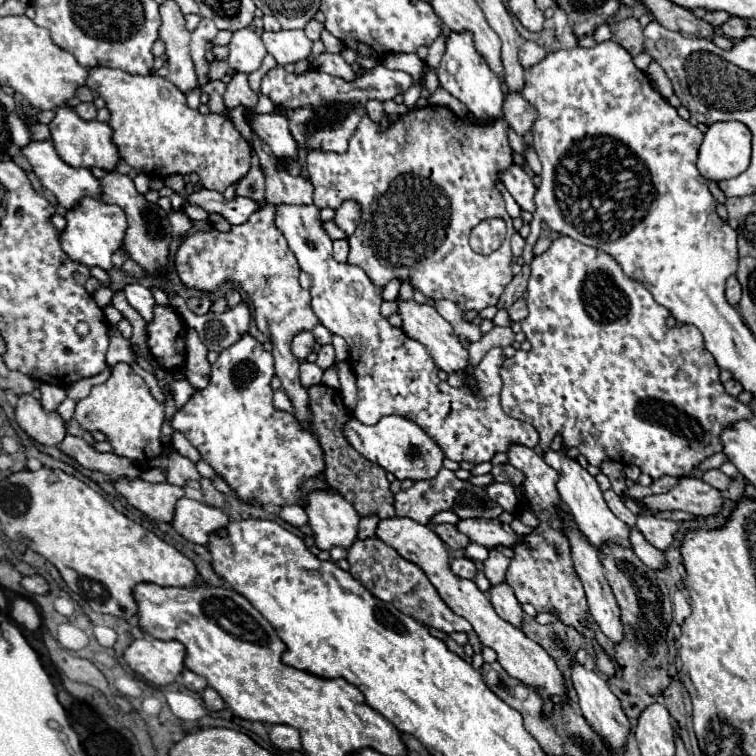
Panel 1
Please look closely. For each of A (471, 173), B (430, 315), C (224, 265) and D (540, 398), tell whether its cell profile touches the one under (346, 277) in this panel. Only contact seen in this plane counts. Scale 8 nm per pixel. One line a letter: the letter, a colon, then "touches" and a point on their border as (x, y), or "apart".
A: touches (366, 274)
B: touches (422, 345)
C: touches (286, 239)
D: touches (511, 415)

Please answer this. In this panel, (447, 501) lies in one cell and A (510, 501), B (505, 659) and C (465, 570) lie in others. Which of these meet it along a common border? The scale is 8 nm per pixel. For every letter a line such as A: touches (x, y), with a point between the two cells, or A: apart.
A: touches (493, 500)
B: touches (411, 518)
C: apart

